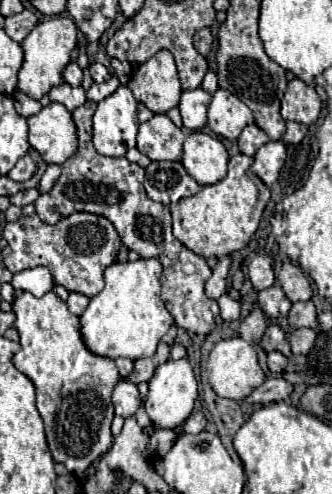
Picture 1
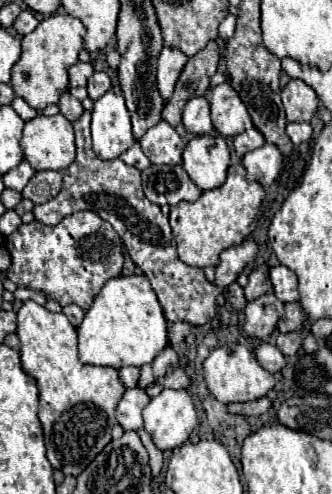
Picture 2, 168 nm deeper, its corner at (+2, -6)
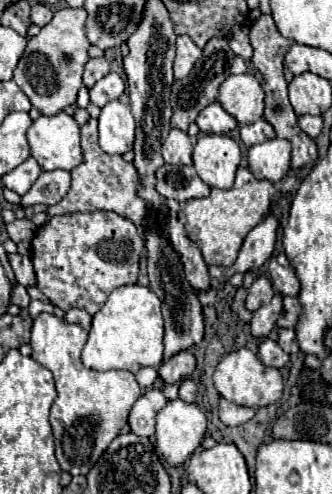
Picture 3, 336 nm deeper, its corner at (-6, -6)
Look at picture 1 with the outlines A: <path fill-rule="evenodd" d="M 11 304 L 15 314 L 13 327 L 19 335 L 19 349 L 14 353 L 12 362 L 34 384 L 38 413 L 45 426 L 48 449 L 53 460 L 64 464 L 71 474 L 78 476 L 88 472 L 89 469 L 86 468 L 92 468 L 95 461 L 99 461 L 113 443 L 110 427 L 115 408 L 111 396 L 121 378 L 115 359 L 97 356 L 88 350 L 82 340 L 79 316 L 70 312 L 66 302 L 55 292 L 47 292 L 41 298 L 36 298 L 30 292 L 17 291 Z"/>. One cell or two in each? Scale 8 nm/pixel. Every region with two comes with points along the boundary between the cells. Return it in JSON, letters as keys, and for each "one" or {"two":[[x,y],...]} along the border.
{"A":"one"}

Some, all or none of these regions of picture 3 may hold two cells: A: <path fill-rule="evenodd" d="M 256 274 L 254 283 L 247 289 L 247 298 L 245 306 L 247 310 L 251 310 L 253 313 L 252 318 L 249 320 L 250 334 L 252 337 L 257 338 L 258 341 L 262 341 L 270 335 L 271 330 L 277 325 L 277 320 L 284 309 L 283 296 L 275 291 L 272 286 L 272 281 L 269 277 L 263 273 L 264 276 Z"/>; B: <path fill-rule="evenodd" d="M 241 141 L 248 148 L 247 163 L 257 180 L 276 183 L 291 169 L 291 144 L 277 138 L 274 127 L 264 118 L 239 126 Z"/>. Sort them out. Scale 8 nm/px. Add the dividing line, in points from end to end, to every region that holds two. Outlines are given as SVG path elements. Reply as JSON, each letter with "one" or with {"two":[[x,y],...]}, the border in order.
{"A":{"two":[[276,292],[267,303],[263,303],[253,313]]},"B":{"two":[[275,137],[255,143],[248,149]]}}

